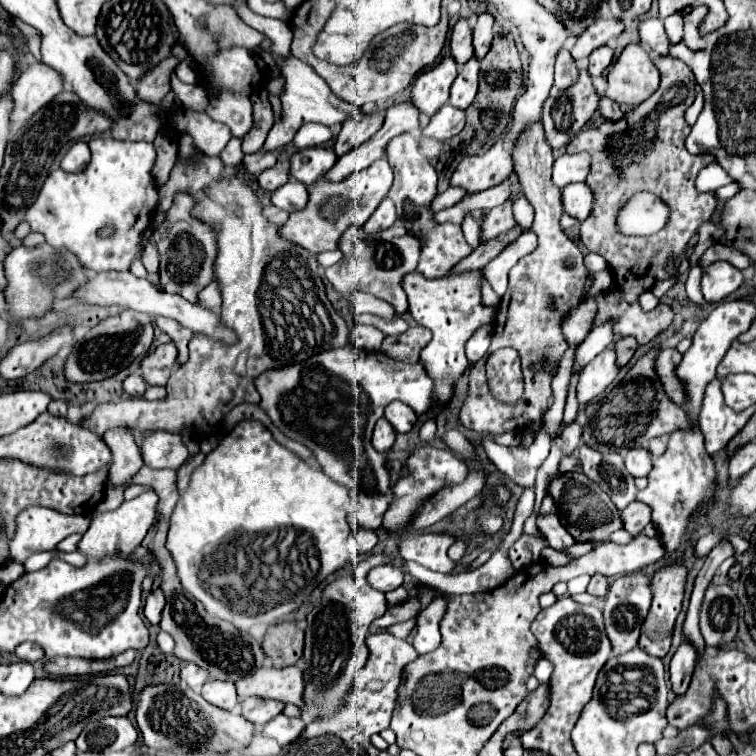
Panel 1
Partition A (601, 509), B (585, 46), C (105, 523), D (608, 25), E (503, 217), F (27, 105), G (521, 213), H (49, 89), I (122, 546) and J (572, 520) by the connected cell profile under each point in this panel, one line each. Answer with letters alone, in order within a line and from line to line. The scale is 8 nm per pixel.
A J
B D
C I
E
F H
G

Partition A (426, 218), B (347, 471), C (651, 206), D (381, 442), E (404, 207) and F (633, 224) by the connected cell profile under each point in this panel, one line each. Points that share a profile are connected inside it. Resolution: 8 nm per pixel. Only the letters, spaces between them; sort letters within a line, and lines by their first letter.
A E
B
C F
D

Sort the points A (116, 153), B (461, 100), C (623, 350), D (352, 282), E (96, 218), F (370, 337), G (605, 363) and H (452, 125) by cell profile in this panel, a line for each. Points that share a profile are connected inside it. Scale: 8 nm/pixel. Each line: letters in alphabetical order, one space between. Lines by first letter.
A E
B
C
D
F
G
H

